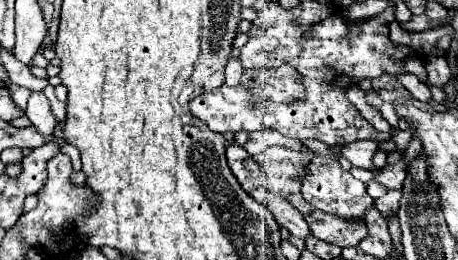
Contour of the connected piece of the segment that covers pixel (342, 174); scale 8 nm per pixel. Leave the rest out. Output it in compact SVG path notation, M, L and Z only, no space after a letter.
M315 156L309 164L309 170L307 170L307 176L303 178L303 198L327 212L327 214L335 214L343 220L361 220L365 216L365 212L369 208L373 208L373 198L367 194L365 190L365 184L355 180L349 172L345 172L339 164L337 158L333 156Z

